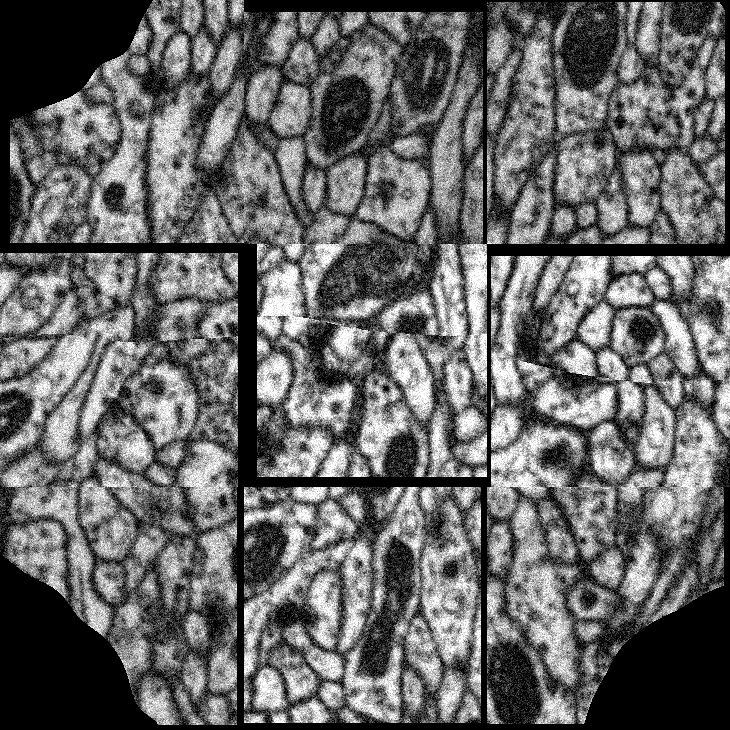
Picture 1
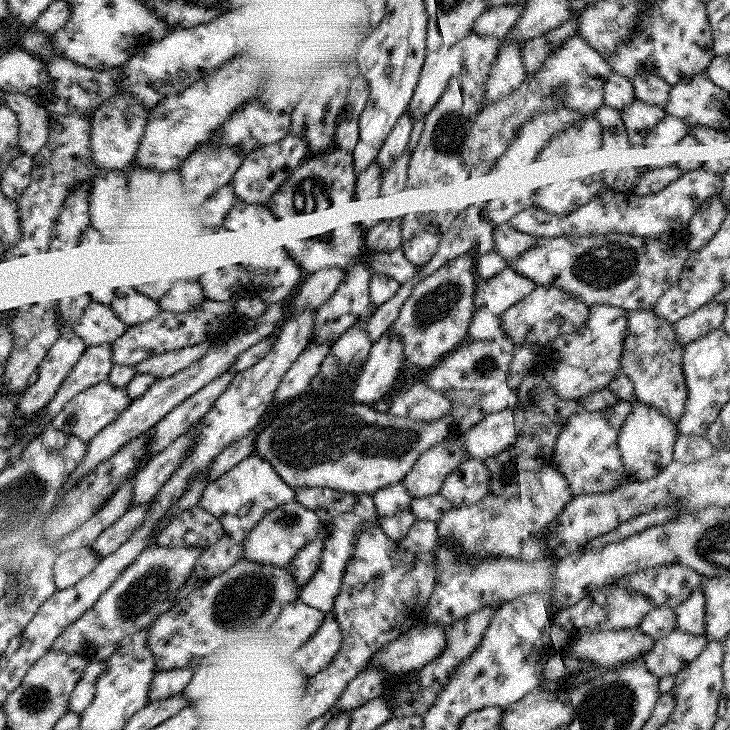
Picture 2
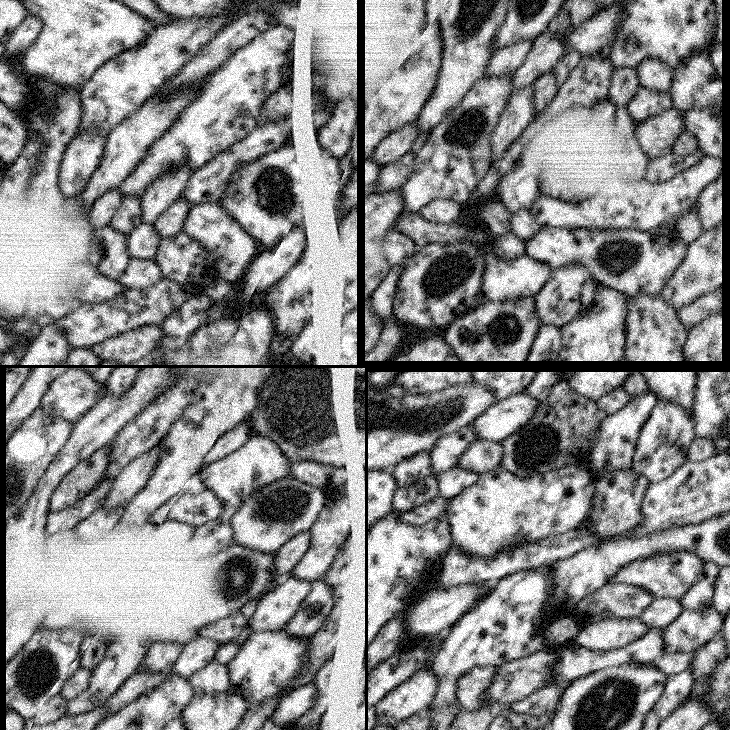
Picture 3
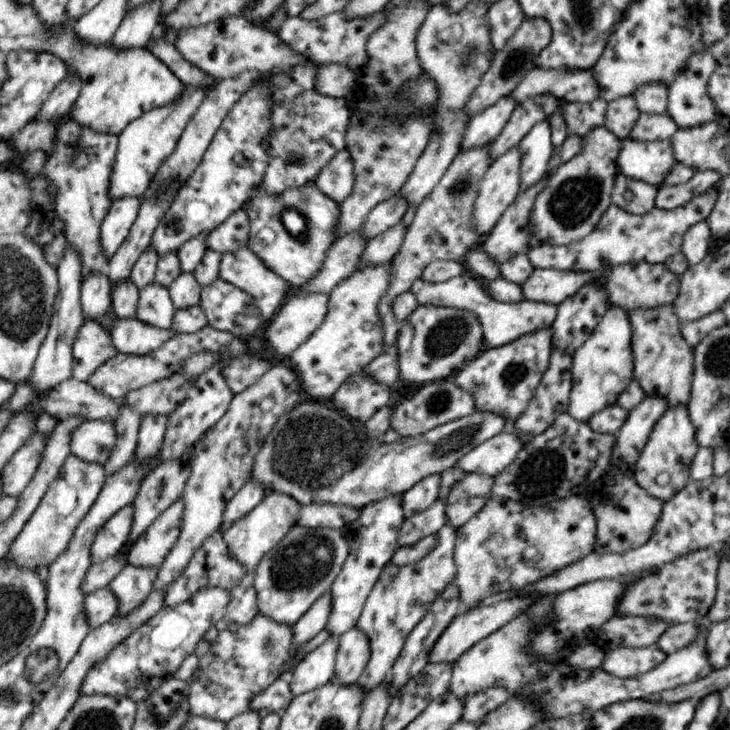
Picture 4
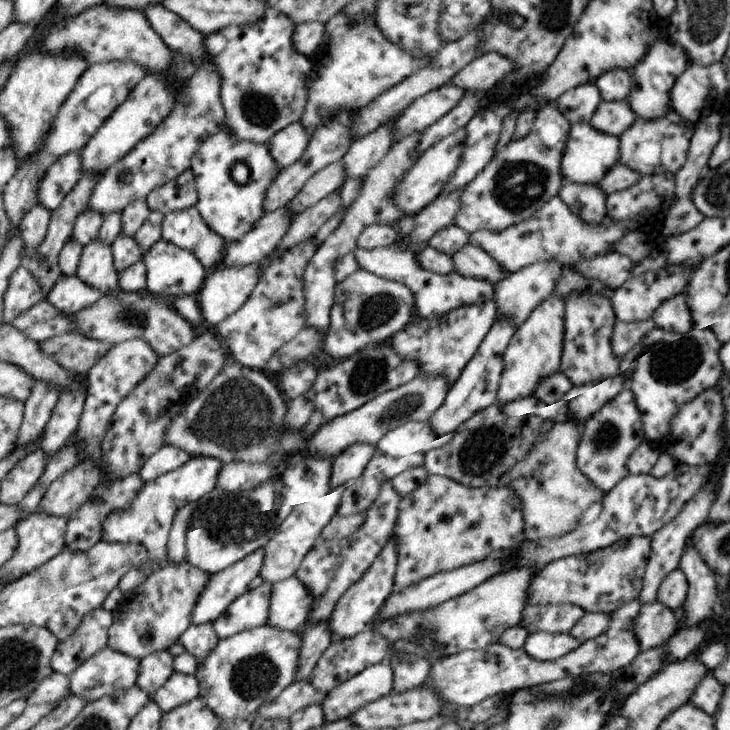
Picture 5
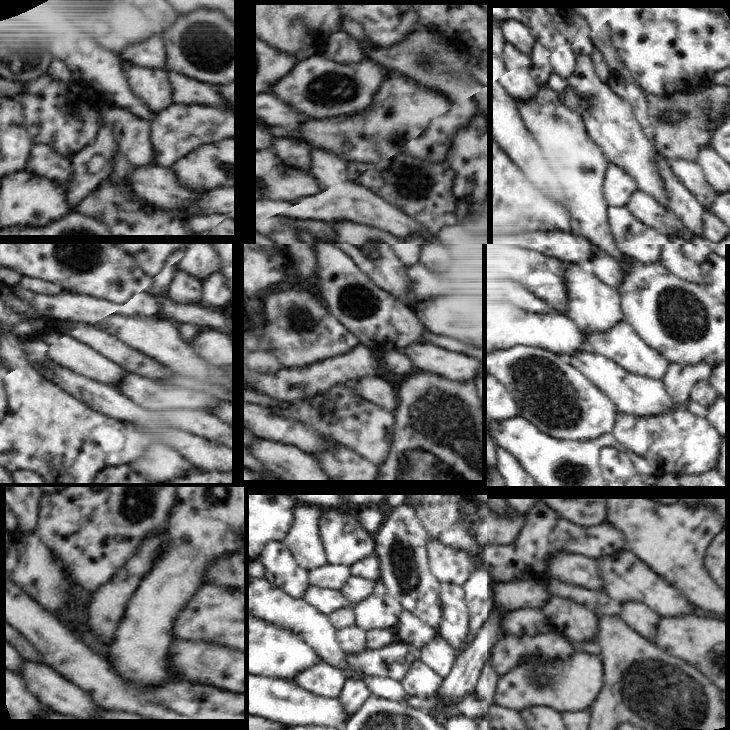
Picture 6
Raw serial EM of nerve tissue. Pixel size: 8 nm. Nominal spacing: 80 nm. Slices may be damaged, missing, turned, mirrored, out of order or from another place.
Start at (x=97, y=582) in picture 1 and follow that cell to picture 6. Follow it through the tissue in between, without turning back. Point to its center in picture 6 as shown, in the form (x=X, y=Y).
(x=152, y=52)

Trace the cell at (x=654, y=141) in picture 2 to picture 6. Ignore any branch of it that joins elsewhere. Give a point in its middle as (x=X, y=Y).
(x=23, y=198)

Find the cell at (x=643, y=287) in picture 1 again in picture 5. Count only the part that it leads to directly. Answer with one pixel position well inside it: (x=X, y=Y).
(x=69, y=294)

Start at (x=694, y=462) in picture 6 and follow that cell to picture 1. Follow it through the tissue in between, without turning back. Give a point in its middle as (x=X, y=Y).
(x=346, y=102)

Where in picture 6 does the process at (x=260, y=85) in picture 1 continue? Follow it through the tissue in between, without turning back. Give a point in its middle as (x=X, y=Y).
(x=595, y=305)

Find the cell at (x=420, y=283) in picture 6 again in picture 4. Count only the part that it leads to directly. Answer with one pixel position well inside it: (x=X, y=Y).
(x=424, y=494)

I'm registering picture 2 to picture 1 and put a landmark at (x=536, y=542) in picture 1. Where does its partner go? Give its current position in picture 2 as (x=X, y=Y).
(x=375, y=109)

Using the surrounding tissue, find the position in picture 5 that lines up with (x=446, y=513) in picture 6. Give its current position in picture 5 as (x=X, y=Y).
(x=158, y=379)

